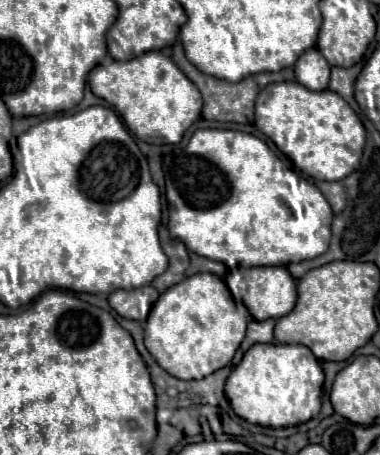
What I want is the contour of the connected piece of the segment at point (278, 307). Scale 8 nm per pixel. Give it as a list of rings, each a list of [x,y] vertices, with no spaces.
[[[260,266],[252,268],[236,268],[230,270],[225,277],[226,284],[232,293],[235,303],[242,301],[248,309],[250,319],[280,319],[294,309],[296,303],[296,279],[288,273],[284,266]]]

